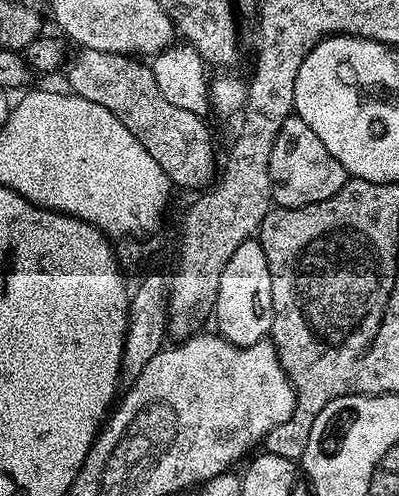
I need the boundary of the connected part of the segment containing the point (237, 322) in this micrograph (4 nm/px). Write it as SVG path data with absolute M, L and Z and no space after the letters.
M250 240L239 244L231 260L227 260L219 276L219 292L213 305L213 314L217 318L216 329L231 344L250 346L270 337L273 329L271 268L267 268L267 256L263 256L260 241Z

